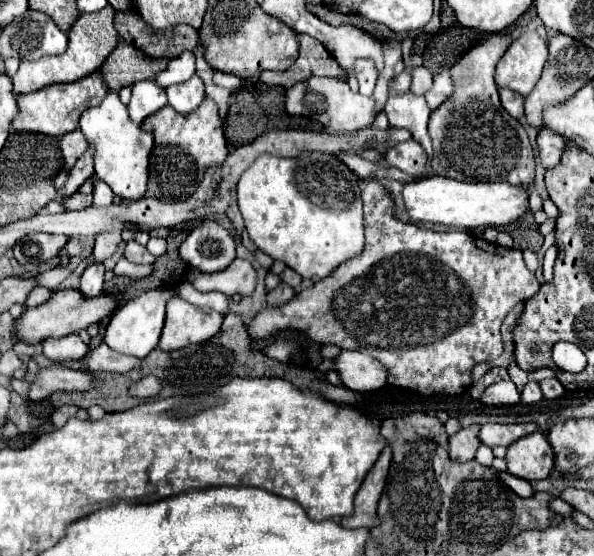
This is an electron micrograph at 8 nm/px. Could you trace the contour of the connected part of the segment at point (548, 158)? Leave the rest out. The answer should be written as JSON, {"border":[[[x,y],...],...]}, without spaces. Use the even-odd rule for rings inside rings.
{"border":[[[540,130],[538,132],[538,148],[540,148],[540,160],[546,168],[552,168],[560,162],[564,154],[564,138],[550,132],[550,130]]]}

